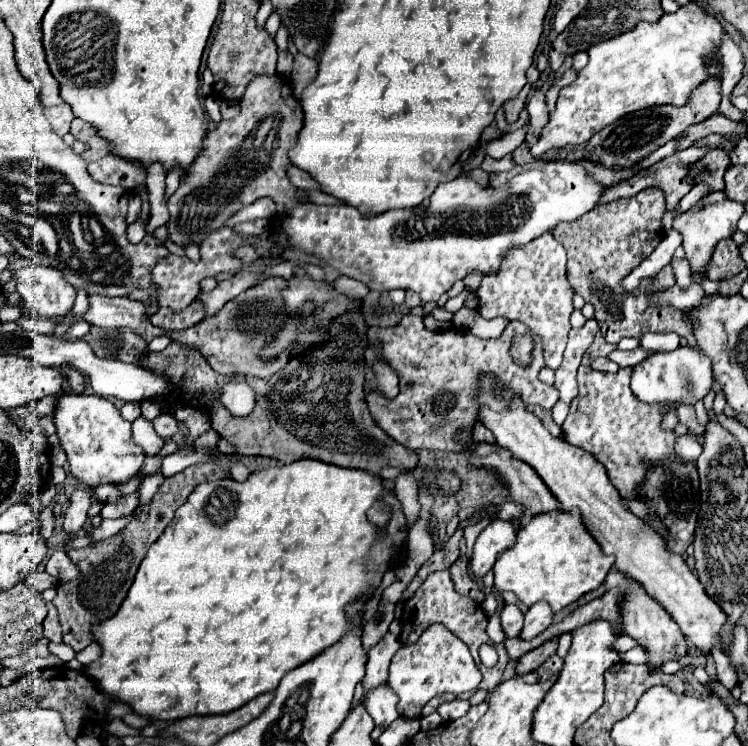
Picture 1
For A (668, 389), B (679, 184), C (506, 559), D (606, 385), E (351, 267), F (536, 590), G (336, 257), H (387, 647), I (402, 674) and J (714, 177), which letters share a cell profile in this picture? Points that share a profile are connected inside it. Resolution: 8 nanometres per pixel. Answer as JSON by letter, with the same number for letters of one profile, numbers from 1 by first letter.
{"A":1,"B":2,"C":3,"D":4,"E":5,"F":3,"G":5,"H":6,"I":7,"J":8}

